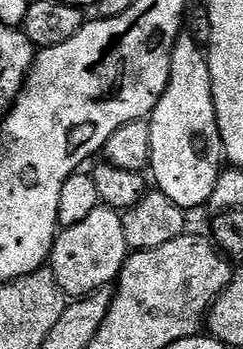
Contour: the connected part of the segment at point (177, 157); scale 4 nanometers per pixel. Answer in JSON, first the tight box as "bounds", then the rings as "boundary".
{"bounds":[148,33,224,212],"boundary":[[[187,33],[179,35],[176,45],[172,49],[172,61],[170,62],[170,76],[168,77],[168,85],[164,89],[164,93],[160,97],[160,101],[156,105],[156,109],[148,116],[150,124],[150,132],[152,133],[152,153],[150,154],[149,174],[152,176],[152,183],[157,190],[164,193],[164,197],[168,197],[172,201],[176,201],[176,205],[180,205],[183,211],[193,212],[193,207],[203,207],[209,202],[212,193],[216,189],[216,181],[222,176],[224,170],[224,152],[222,150],[222,134],[220,133],[220,125],[216,117],[216,105],[214,104],[214,94],[212,93],[212,73],[210,72],[210,61],[207,52],[200,45],[196,45],[196,41]]]}

